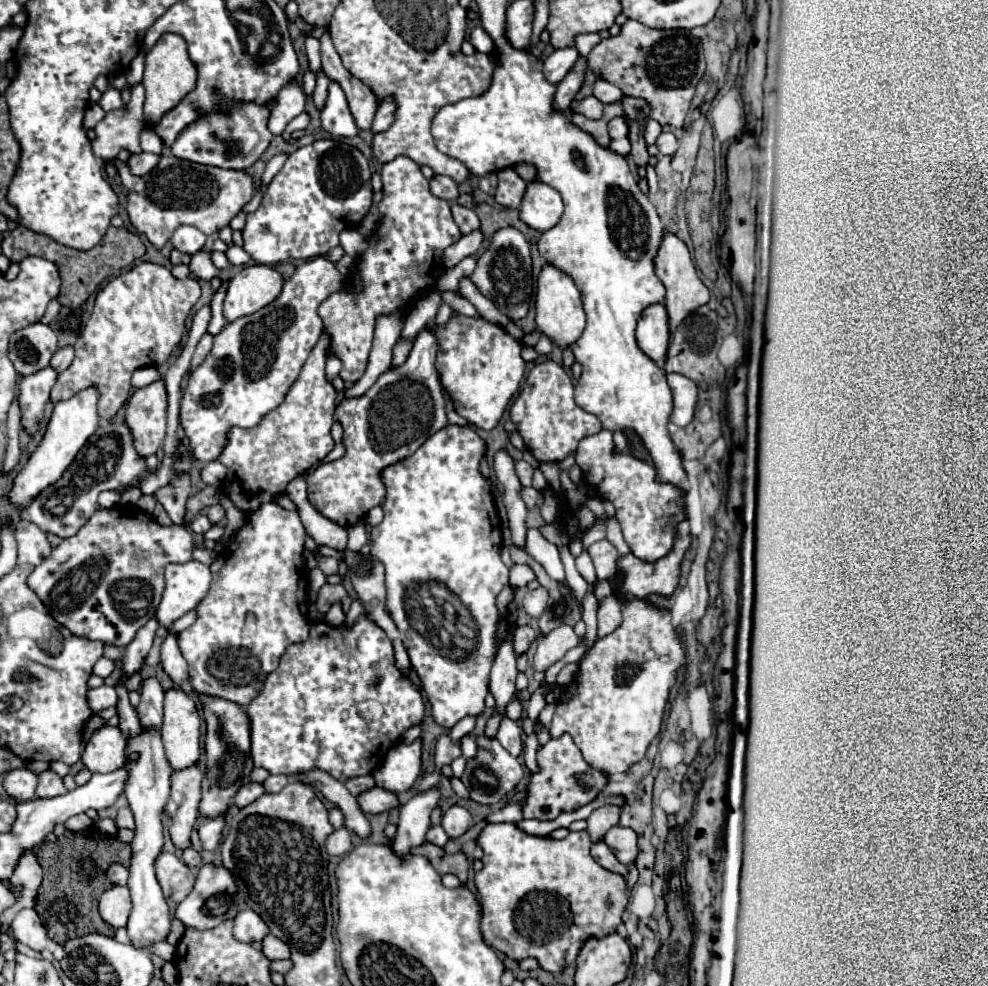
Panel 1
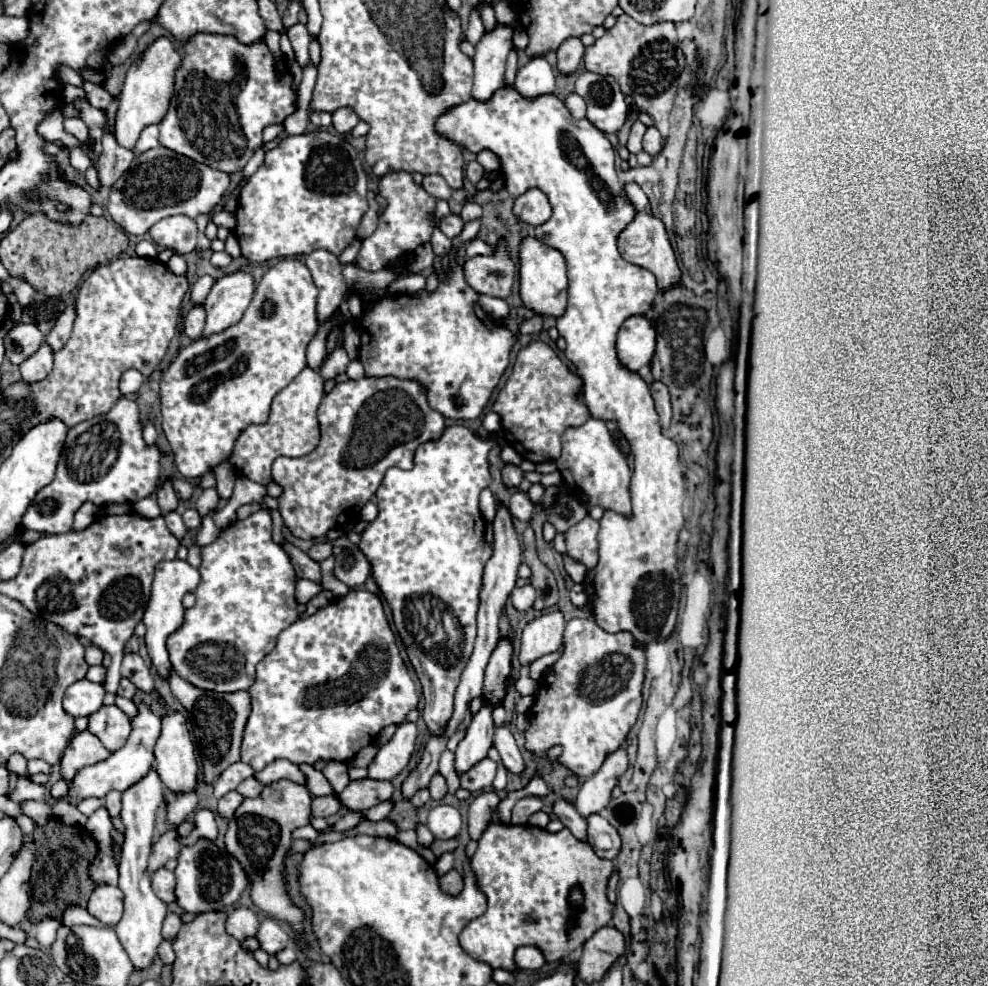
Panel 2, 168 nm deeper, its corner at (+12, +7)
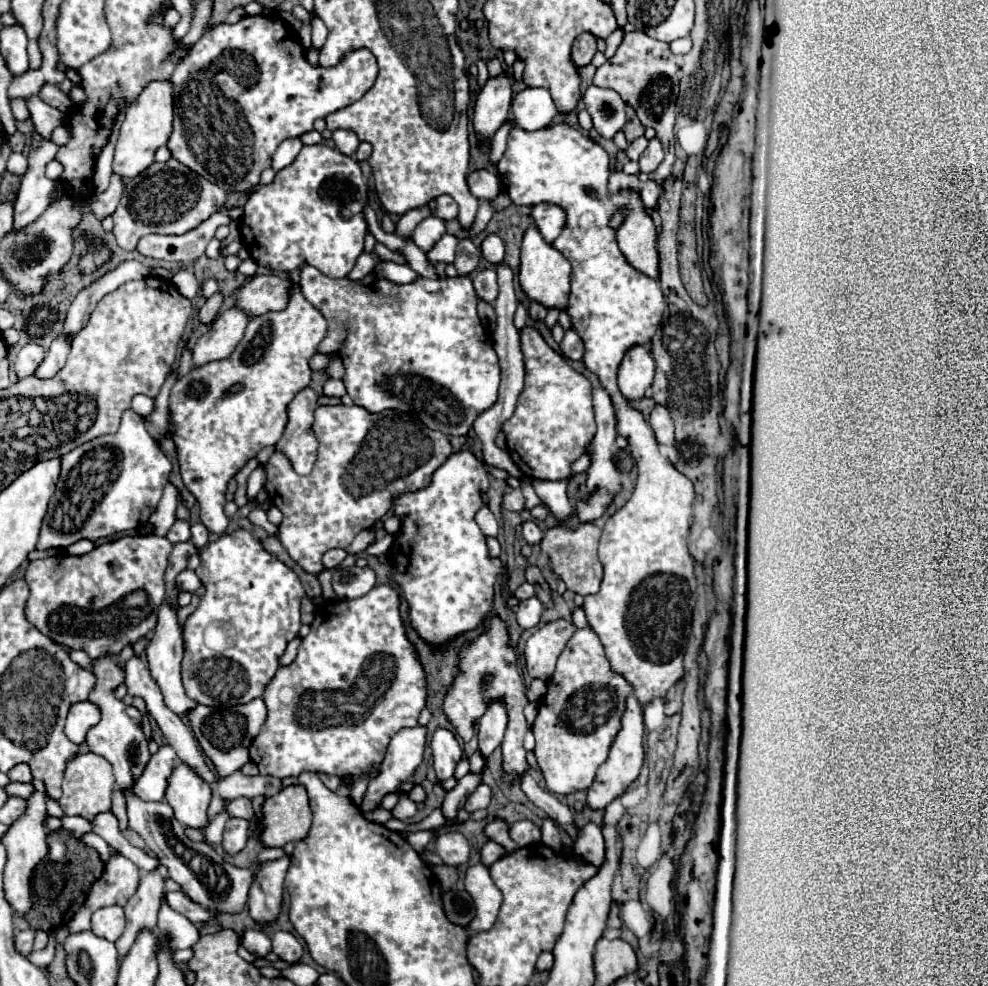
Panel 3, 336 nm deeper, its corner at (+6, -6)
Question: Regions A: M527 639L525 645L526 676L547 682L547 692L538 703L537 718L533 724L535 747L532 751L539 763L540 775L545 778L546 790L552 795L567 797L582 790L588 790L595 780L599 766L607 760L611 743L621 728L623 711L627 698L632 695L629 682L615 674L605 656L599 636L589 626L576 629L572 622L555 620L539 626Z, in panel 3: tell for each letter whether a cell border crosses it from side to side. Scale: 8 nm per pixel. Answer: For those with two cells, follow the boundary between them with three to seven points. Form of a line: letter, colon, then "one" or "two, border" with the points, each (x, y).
A: two, border (576, 629), (558, 655), (554, 672), (548, 682)

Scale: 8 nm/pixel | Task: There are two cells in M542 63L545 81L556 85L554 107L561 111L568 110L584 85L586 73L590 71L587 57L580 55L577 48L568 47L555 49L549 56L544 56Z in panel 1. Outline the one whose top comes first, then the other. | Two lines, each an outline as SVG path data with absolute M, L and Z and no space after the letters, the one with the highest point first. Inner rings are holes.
M568 47L565 49L555 49L549 56L544 56L542 63L545 81L558 85L572 68L573 63L579 59L579 55L577 48Z
M579 55L579 59L573 63L572 68L567 72L565 78L556 85L554 96L554 107L561 111L568 110L572 100L579 93L579 89L584 85L586 73L590 71L587 57Z

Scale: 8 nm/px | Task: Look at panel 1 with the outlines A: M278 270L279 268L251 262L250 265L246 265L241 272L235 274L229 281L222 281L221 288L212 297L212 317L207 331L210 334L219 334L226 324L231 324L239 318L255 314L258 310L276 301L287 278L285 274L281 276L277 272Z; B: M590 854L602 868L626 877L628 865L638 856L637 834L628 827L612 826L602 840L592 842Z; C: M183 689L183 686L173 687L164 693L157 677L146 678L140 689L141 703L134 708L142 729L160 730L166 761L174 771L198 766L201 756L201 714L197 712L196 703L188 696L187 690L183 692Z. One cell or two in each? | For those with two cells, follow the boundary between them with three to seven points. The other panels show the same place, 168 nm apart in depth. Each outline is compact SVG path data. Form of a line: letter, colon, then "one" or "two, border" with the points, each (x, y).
A: two, border (228, 281), (222, 300), (222, 315), (226, 323)
B: two, border (602, 839), (614, 856), (626, 867)
C: two, border (164, 693), (163, 721), (160, 731)

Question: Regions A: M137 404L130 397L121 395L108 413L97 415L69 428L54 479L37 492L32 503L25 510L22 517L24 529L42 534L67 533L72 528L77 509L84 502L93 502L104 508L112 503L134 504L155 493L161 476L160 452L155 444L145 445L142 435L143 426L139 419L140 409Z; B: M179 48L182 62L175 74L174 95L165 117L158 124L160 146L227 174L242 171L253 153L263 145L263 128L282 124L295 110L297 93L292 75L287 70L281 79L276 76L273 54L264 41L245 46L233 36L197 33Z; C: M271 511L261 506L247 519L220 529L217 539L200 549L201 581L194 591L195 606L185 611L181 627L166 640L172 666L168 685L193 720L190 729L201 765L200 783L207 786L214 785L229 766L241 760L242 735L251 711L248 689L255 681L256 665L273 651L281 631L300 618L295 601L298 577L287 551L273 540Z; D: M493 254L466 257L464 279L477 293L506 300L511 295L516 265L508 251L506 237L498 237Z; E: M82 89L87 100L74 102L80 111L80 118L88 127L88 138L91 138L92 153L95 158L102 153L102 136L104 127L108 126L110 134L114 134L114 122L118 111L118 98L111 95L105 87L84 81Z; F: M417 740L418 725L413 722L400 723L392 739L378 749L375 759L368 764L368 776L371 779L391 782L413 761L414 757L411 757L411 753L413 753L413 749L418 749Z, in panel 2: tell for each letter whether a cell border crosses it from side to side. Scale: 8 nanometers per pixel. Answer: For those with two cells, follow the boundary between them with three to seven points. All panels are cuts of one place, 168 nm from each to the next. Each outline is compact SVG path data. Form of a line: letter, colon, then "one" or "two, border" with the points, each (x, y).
A: one
B: one
C: two, border (172, 669), (186, 681), (202, 689), (219, 692), (247, 690)
D: one
E: two, border (85, 100), (105, 114), (107, 124)
F: one

